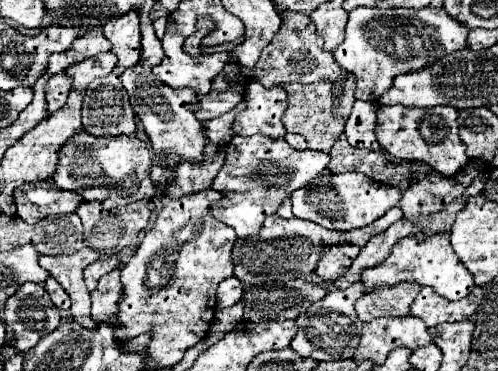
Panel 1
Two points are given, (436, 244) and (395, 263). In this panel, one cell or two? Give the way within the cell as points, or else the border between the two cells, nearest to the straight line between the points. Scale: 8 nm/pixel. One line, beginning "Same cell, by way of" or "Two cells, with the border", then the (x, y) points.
Same cell, by way of (404, 258)

